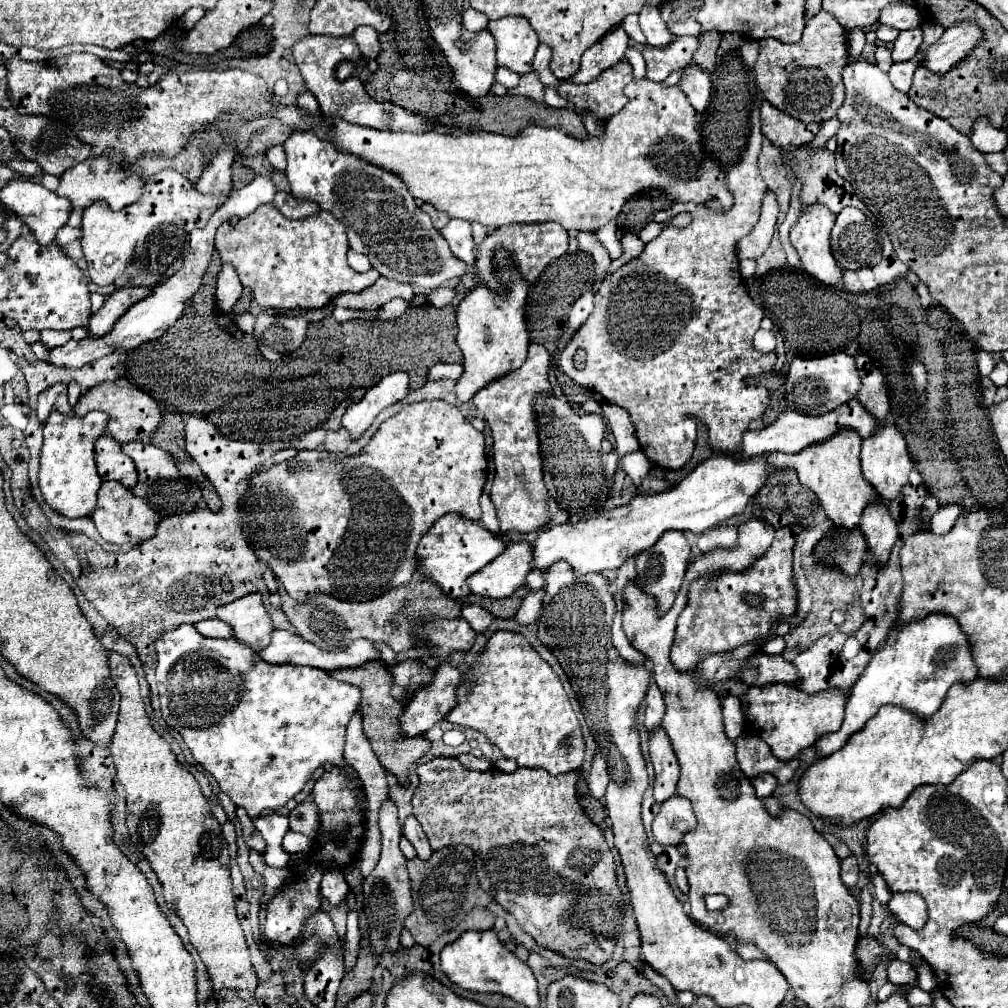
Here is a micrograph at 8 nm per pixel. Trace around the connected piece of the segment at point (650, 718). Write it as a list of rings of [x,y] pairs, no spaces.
[[[652,684],[648,688],[648,694],[646,694],[646,712],[644,712],[644,726],[648,732],[660,728],[662,724],[662,718],[664,718],[664,712],[666,712],[666,706],[664,706],[664,698],[662,698],[662,692],[658,690],[656,684]]]

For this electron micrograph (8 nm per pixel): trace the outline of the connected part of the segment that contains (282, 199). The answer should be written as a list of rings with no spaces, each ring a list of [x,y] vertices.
[[[278,192],[276,198],[274,198],[274,206],[276,206],[286,218],[294,218],[294,220],[300,220],[300,218],[306,218],[306,216],[310,216],[310,214],[320,212],[318,206],[314,206],[312,202],[296,202],[288,192]]]

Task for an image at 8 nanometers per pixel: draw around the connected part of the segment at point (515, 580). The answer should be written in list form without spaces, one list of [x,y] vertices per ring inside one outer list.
[[[524,540],[510,542],[500,556],[466,580],[470,592],[488,598],[508,598],[524,584],[526,574],[532,570],[528,550],[530,544]]]

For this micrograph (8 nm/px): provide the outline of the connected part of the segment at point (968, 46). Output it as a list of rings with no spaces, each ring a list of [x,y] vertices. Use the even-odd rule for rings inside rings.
[[[958,22],[944,30],[944,34],[924,50],[920,66],[936,76],[944,76],[958,66],[980,44],[984,30],[976,22]]]

